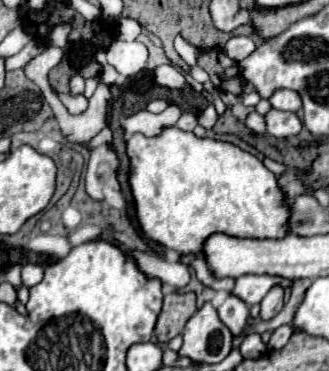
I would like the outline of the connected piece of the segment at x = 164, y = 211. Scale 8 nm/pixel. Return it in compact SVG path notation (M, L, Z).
M166 128L154 138L136 134L126 142L126 146L138 220L150 240L176 250L182 256L194 254L204 258L204 242L218 232L234 238L284 238L290 234L292 204L278 186L278 178L250 152L228 142L198 138L192 132L182 132L180 128Z

